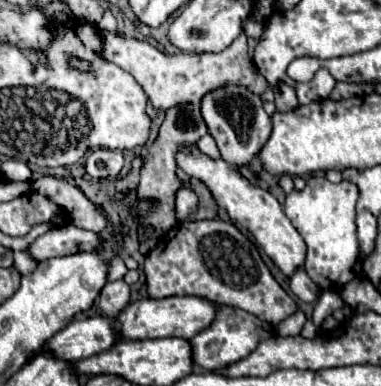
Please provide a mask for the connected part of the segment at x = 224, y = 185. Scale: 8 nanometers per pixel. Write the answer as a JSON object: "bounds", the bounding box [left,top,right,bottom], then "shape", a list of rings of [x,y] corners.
{"bounds":[176,146,306,276],"shape":[[[180,146],[176,152],[176,164],[192,178],[200,180],[216,200],[220,208],[224,208],[232,222],[242,224],[248,228],[248,232],[256,238],[256,242],[264,248],[264,252],[274,260],[274,264],[286,274],[292,276],[296,268],[304,264],[306,246],[300,238],[298,230],[292,226],[292,222],[286,218],[280,202],[264,188],[252,184],[248,178],[244,178],[238,168],[230,166],[222,158],[214,160],[198,150],[198,146]]]}

